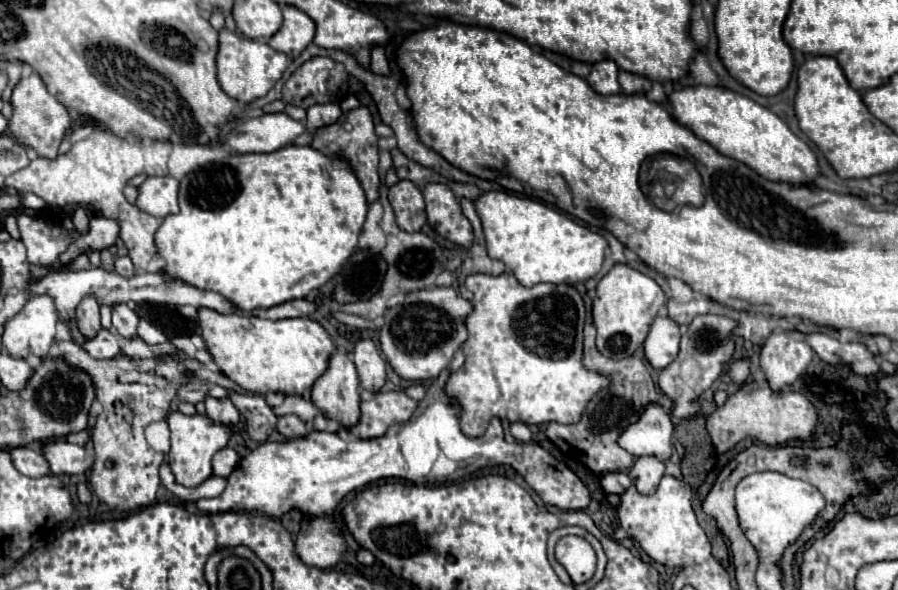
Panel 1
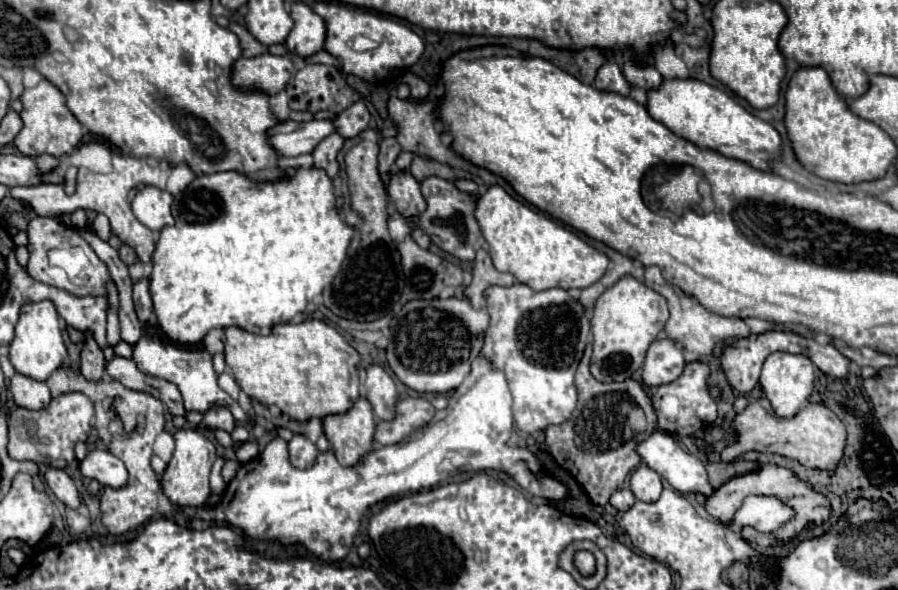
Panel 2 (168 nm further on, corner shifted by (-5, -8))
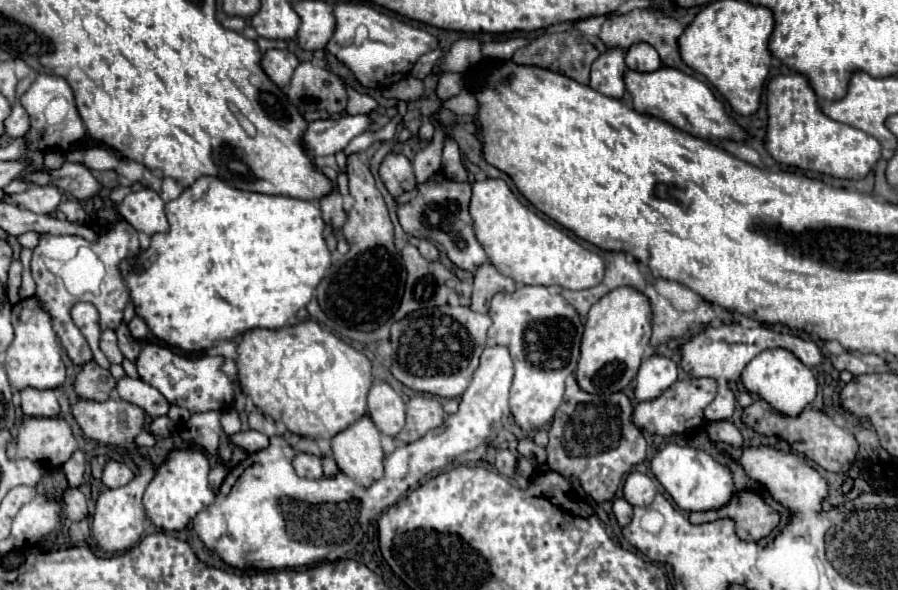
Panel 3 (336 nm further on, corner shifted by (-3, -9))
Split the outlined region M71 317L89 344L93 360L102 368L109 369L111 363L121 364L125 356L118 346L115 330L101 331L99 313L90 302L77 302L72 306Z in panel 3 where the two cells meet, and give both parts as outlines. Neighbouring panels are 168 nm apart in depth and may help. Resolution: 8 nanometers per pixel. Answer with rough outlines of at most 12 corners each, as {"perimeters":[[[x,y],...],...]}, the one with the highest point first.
{"perimeters":[[[77,302],[71,317],[86,338],[94,362],[109,369],[100,348],[101,329],[97,308]],[[115,330],[101,331],[100,348],[110,363],[125,359]]]}

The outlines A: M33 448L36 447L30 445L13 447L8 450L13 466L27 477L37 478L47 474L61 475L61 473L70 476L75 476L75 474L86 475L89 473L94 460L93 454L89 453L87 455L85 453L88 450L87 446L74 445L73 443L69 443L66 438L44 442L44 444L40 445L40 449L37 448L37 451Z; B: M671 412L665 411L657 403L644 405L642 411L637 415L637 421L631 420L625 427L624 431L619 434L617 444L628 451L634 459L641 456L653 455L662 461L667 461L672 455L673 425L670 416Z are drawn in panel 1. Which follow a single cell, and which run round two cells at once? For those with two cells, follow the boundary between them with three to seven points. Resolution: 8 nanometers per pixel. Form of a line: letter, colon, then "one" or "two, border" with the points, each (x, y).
A: two, border (40, 448), (45, 461), (50, 473)
B: one

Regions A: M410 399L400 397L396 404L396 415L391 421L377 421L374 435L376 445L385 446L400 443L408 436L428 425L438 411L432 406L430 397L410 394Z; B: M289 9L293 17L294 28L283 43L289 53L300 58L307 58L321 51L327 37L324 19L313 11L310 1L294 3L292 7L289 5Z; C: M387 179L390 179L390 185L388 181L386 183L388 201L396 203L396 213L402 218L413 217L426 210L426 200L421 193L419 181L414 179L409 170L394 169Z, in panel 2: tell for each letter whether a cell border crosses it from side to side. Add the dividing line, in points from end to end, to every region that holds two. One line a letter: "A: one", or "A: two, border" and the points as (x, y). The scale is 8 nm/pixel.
A: one
B: one
C: one

